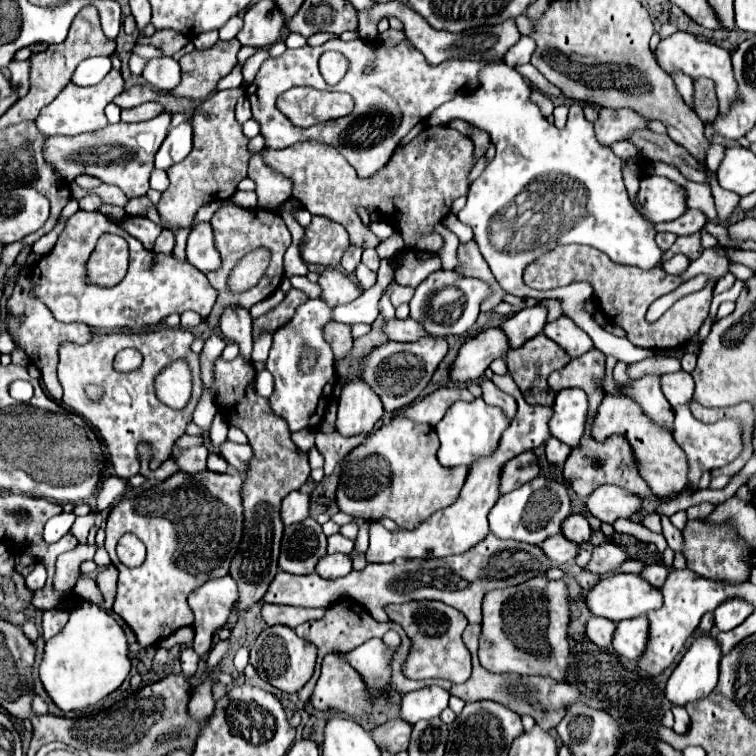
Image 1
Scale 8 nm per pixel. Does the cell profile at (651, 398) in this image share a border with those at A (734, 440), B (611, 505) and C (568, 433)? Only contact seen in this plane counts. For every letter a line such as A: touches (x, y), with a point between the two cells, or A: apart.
A: touches (674, 419)
B: apart
C: apart

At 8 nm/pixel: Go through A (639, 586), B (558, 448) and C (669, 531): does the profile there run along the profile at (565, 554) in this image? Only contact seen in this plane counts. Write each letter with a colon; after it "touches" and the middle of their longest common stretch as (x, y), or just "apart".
A: apart
B: apart
C: apart

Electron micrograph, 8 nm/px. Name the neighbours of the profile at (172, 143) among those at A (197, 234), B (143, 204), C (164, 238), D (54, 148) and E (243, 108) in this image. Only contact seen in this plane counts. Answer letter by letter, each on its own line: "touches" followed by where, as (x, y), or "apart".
A: apart
B: apart
C: apart
D: touches (159, 147)
E: apart

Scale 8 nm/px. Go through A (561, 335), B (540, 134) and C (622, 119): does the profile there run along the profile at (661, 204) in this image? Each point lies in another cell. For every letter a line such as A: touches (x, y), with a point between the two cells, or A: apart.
A: apart
B: touches (647, 218)
C: apart

